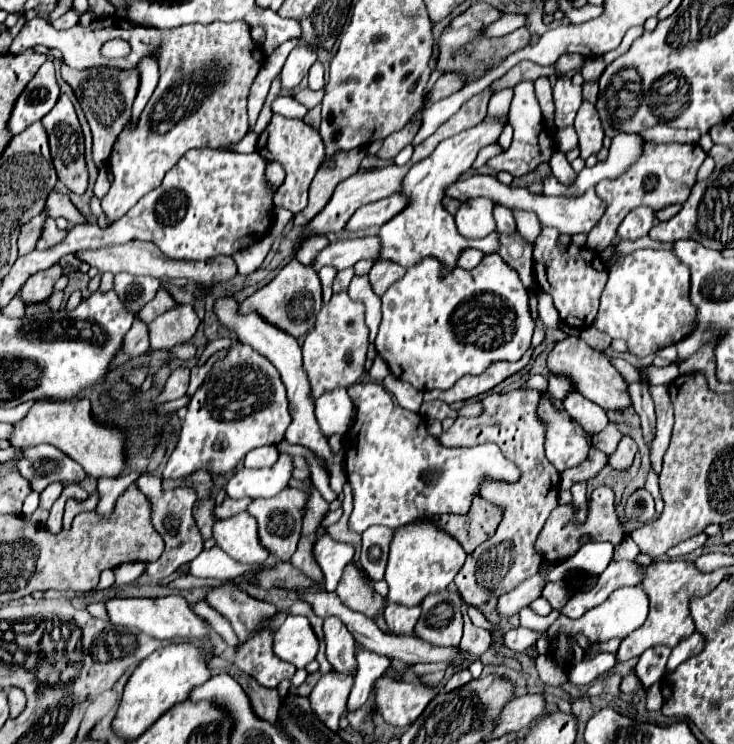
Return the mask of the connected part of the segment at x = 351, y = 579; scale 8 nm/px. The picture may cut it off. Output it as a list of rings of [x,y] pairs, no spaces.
[[[354,563],[348,565],[336,593],[344,605],[348,605],[352,611],[368,615],[368,619],[376,619],[376,615],[382,615],[384,611],[384,597],[368,585]]]

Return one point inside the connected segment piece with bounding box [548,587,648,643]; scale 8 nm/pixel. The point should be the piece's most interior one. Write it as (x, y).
(626, 609)

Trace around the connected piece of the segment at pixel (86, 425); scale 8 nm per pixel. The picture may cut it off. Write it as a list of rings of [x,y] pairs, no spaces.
[[[78,399],[78,401],[36,401],[32,405],[32,409],[26,413],[24,419],[20,419],[18,423],[14,423],[12,435],[8,435],[8,441],[12,447],[18,449],[26,449],[32,445],[40,445],[40,443],[48,443],[58,447],[64,455],[68,455],[70,459],[74,459],[76,463],[82,465],[82,469],[86,471],[88,477],[100,479],[100,477],[118,477],[126,465],[124,461],[124,433],[114,429],[114,427],[98,427],[94,423],[94,419],[90,417],[90,401],[88,399]]]

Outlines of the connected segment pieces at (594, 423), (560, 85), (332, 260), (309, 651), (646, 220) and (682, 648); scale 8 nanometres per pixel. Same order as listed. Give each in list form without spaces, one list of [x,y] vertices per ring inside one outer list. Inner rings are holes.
[[[570,393],[564,399],[564,409],[584,427],[588,435],[600,433],[608,425],[608,417],[600,407],[588,399],[584,399],[580,393]]]
[[[560,79],[554,85],[554,103],[556,103],[556,127],[564,129],[574,123],[574,115],[582,103],[582,87],[574,85],[568,79]]]
[[[364,237],[364,239],[348,239],[348,241],[334,241],[320,255],[316,255],[316,263],[312,267],[320,271],[326,265],[336,267],[338,271],[354,267],[356,261],[360,259],[376,259],[380,249],[380,239],[378,237]]]
[[[288,615],[274,633],[274,655],[304,669],[318,653],[318,639],[306,617]]]
[[[636,207],[632,209],[626,219],[622,221],[622,225],[618,227],[618,239],[638,239],[648,235],[648,231],[652,229],[654,223],[654,209],[650,207]]]
[[[694,633],[694,635],[690,635],[688,639],[680,641],[680,643],[672,649],[672,655],[670,655],[668,665],[666,665],[666,673],[674,671],[674,669],[684,661],[684,659],[696,655],[696,645],[698,645],[698,649],[700,649],[700,645],[704,647],[704,637],[702,637],[700,633]]]

